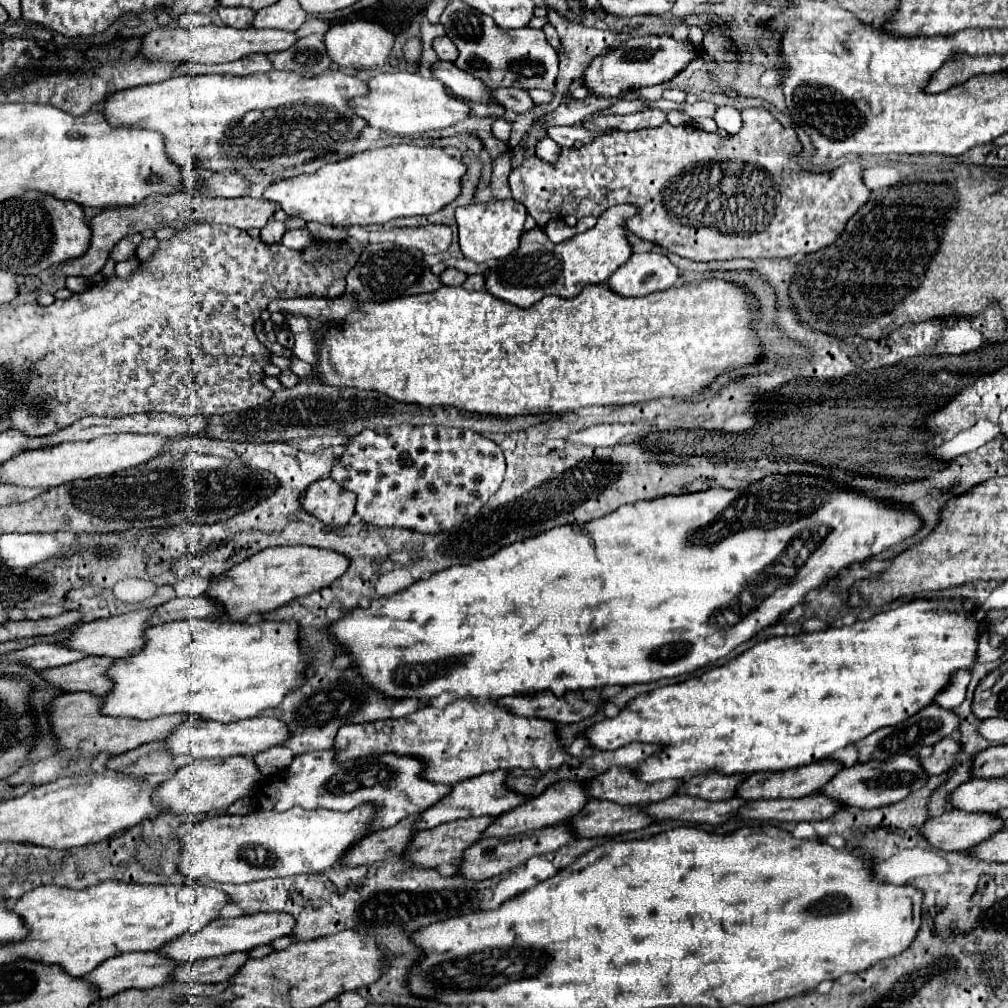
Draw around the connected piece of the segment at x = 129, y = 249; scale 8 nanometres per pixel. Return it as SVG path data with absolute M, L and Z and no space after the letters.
M129 234L129 236L125 236L123 240L119 240L119 242L115 244L111 258L113 258L115 262L121 262L121 260L127 260L127 258L135 256L135 250L137 250L141 238L143 238L141 234Z

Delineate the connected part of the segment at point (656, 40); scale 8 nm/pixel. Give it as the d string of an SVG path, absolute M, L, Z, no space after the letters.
M669 34L637 36L637 38L621 42L607 56L597 56L589 64L589 68L585 70L583 78L585 78L585 84L593 92L597 92L605 98L621 96L629 90L639 90L645 86L669 82L673 76L681 74L699 56L701 56L701 50L691 40L679 40L679 38L669 36Z

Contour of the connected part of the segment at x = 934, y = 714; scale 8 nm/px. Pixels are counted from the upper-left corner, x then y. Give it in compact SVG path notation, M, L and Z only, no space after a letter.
M937 704L929 706L927 710L921 710L919 714L915 714L915 718L907 718L907 722L901 722L899 726L889 726L889 728L881 728L875 734L869 734L867 738L857 742L857 748L861 752L859 762L871 762L871 760L887 760L899 754L907 754L907 756L919 756L923 748L933 748L939 740L951 736L953 732L959 730L959 716L953 710L941 708Z

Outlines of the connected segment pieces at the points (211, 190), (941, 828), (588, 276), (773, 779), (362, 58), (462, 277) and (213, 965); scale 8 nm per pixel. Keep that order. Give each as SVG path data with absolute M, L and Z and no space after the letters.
M213 174L205 180L201 192L209 196L245 196L251 188L251 182L243 176L221 176Z
M951 810L927 820L923 836L943 850L971 850L1001 830L1005 822L993 812Z
M633 204L613 206L611 210L603 212L599 216L597 224L583 232L575 234L573 238L553 244L541 228L533 228L523 232L521 244L515 252L507 256L507 260L499 260L495 268L491 268L485 288L515 306L527 308L539 302L547 294L555 294L561 298L575 298L583 286L587 284L603 284L619 266L623 266L633 250L631 242L627 240L627 220L639 214L639 210Z
M823 760L807 766L797 766L791 770L781 770L781 772L755 772L747 776L743 786L739 788L737 796L745 800L769 800L769 798L803 798L809 794L817 794L827 782L831 782L845 766L839 760Z
M355 20L355 22L335 24L325 34L327 54L339 66L355 66L355 68L383 66L383 62L391 54L393 44L395 44L395 36L385 26L381 26L379 22L371 22L371 20Z
M447 268L443 274L441 274L441 282L447 284L447 286L463 286L467 280L467 274L455 270L455 268Z
M233 952L227 956L195 960L195 962L179 966L179 974L175 974L173 980L201 982L201 984L225 982L225 980L233 978L247 960L249 960L247 952Z

